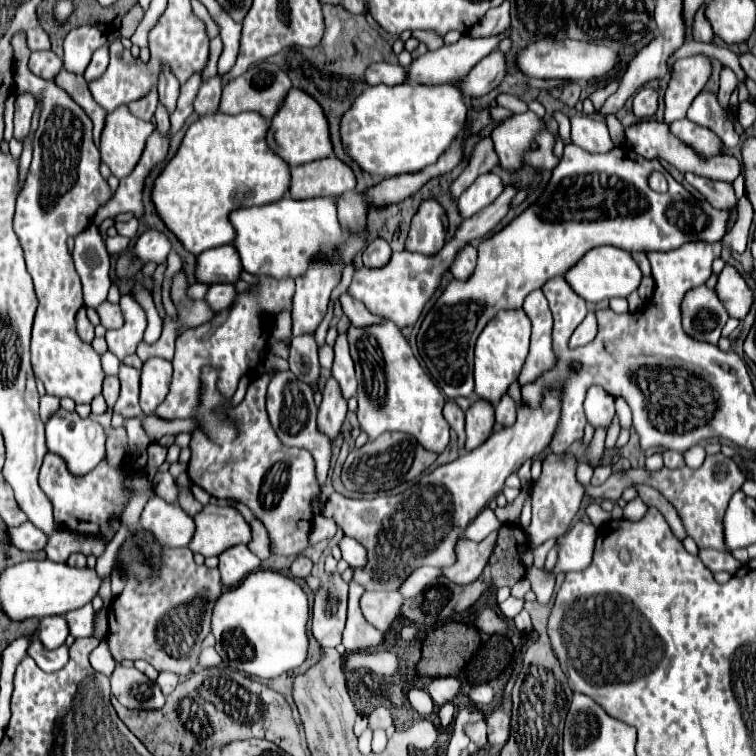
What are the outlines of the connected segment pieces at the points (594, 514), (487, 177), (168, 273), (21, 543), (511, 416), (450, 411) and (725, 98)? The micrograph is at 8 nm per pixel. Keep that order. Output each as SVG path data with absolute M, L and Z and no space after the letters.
M589 503L589 505L585 507L585 513L587 513L587 517L593 521L595 527L601 527L605 521L611 519L611 513L603 511L603 509L599 507L599 503Z
M495 173L479 175L469 189L465 189L459 197L459 211L467 219L473 213L481 211L485 205L491 205L493 199L497 199L503 191L503 181Z
M171 251L167 257L167 269L164 273L164 279L162 282L162 301L164 304L164 309L167 309L169 315L175 315L175 307L170 300L170 284L173 276L180 271L182 268L182 261L178 254Z
M29 521L19 527L7 527L7 535L11 543L21 551L41 551L49 539L45 537L45 533L35 529L35 525L31 525Z
M503 395L495 405L495 421L499 425L513 425L515 421L515 401L509 395Z
M447 401L445 409L443 409L443 415L445 415L447 423L451 425L451 429L457 433L457 437L459 437L459 453L463 453L463 447L465 447L465 431L463 431L465 415L463 415L463 411L453 401Z
M725 67L725 69L721 71L721 85L719 85L719 101L721 101L723 107L729 105L729 97L731 97L733 91L739 91L739 99L741 99L741 101L747 99L747 91L745 91L745 87L739 83L737 75L735 75L729 67Z

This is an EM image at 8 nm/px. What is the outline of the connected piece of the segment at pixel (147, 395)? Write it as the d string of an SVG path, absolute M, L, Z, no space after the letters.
M151 357L141 367L141 409L145 415L153 415L163 403L171 383L171 363L161 357Z

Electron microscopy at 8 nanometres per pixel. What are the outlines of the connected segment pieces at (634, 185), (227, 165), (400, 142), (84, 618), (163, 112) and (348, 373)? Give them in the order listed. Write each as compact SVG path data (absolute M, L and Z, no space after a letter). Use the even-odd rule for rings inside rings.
M567 145L561 161L551 171L551 179L539 199L531 203L521 215L517 215L501 231L479 243L477 267L467 281L453 279L443 289L441 297L427 311L421 329L417 333L417 349L425 361L425 367L439 389L449 397L473 397L473 347L479 331L501 309L519 309L523 299L543 287L551 277L565 275L589 249L599 245L613 245L625 251L671 251L689 241L721 241L727 231L729 213L713 209L707 201L695 199L685 187L681 187L657 159L643 159L629 147L615 147L609 153L593 155L577 145ZM651 171L661 171L669 181L669 191L659 195L649 189L647 177Z
M255 113L203 115L189 125L175 157L153 181L155 211L189 253L199 255L233 241L229 211L265 205L287 193L289 167L265 145L267 127L269 121Z
M401 83L401 85L375 85L367 87L359 97L355 97L353 105L341 115L339 121L339 133L343 151L369 175L379 177L393 177L401 173L415 173L419 169L425 169L427 165L433 165L437 157L451 145L455 137L463 133L467 117L467 107L463 103L463 95L453 85L413 85L413 83Z
M87 603L81 609L65 613L65 621L69 625L69 635L73 635L75 639L77 637L89 637L89 635L93 635L95 611L93 611L91 603Z
M161 103L157 105L157 111L155 111L155 125L161 133L169 131L169 113L167 113L167 109L163 109Z
M339 333L335 339L335 359L333 359L333 377L337 379L341 393L345 399L353 397L357 393L357 379L355 379L355 369L353 369L353 359L349 355L349 343L347 343L347 333Z

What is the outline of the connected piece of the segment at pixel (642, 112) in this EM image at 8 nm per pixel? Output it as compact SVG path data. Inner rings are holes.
M643 87L639 89L635 95L633 95L633 113L639 117L639 119L647 119L647 117L653 117L657 113L657 91L655 89L649 89L649 87Z

